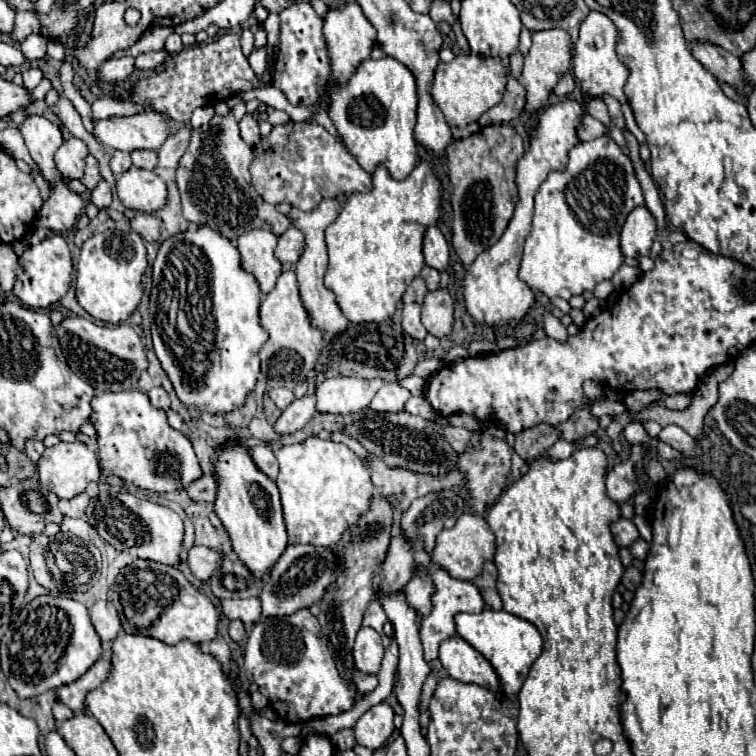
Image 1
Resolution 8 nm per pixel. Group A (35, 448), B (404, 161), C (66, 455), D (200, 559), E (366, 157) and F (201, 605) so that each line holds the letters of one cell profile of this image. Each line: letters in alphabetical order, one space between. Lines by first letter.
A
B E
C
D
F

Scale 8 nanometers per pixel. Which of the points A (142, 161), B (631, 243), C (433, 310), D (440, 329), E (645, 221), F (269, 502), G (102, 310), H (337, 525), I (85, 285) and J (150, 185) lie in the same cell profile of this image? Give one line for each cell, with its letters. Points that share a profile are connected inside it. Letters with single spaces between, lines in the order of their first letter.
A
B E
C D
F
G I
H
J

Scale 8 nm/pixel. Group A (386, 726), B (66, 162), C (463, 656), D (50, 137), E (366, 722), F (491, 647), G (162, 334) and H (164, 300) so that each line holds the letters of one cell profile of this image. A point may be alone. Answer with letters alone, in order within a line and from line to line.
A E
B
C
D
F
G H

